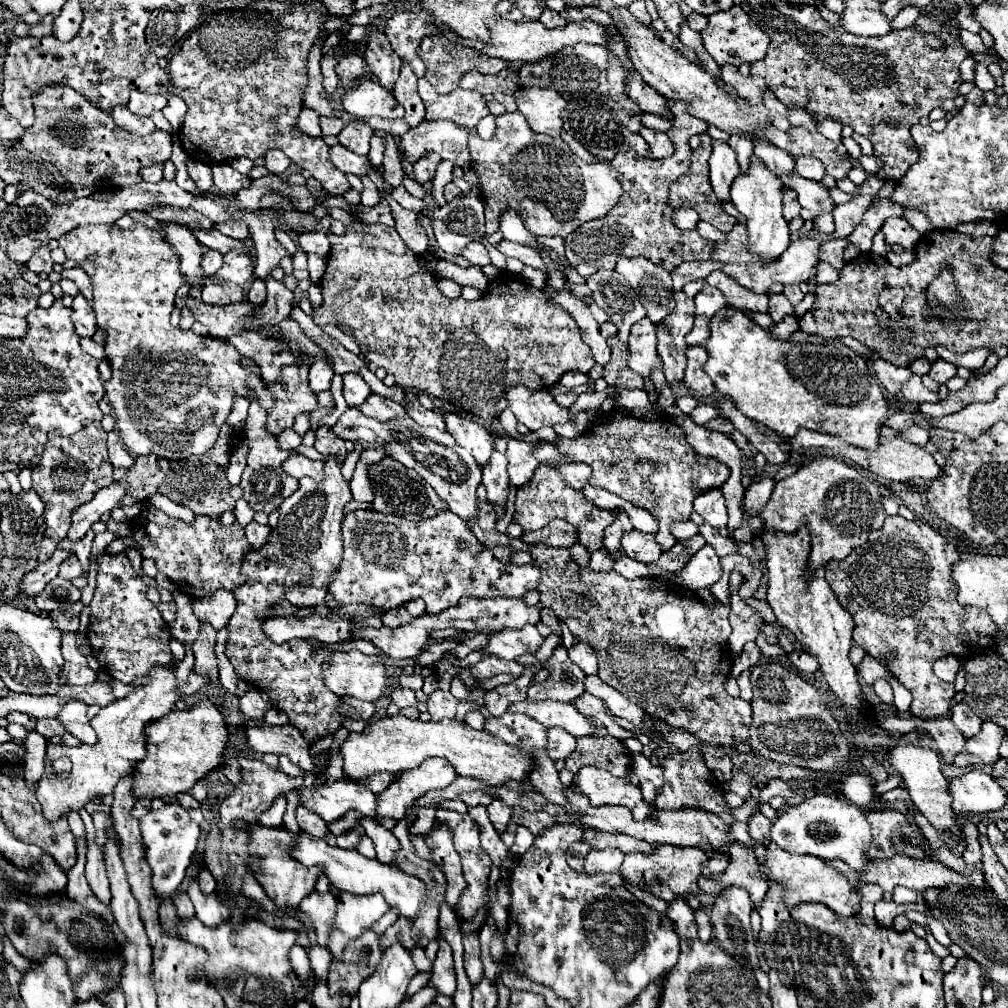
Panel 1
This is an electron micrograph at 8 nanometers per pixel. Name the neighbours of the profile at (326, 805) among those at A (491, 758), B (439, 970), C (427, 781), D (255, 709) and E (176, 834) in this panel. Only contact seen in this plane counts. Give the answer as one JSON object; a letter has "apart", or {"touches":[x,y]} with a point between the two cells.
{"A":{"touches":[353,779]},"B":"apart","C":{"touches":[376,804]},"D":"apart","E":"apart"}

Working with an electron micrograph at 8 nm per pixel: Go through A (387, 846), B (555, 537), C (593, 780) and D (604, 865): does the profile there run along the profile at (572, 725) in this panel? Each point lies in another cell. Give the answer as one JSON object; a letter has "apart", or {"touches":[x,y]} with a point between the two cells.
{"A":"apart","B":"apart","C":"apart","D":"apart"}

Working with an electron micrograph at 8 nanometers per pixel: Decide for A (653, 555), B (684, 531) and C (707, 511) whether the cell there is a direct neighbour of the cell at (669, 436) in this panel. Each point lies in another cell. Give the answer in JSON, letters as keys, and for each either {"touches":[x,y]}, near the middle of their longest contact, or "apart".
{"A":{"touches":[658,543]},"B":{"touches":[671,524]},"C":{"touches":[703,491]}}

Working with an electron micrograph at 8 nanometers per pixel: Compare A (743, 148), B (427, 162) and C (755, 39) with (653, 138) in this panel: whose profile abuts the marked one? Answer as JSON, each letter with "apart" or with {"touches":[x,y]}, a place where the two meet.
{"A":"apart","B":"apart","C":"apart"}

